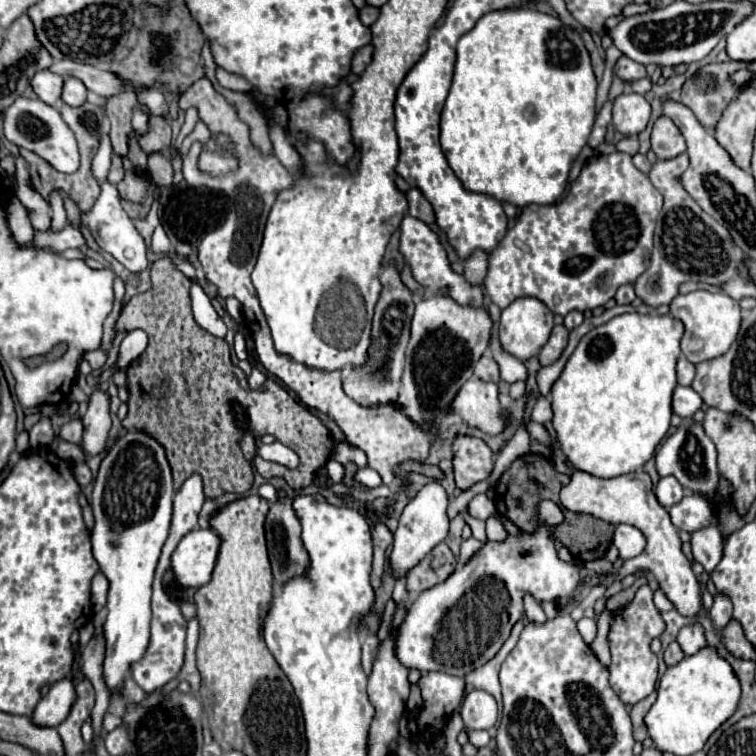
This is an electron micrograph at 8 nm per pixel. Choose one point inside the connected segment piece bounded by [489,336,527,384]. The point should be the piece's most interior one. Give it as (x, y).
(512, 369)

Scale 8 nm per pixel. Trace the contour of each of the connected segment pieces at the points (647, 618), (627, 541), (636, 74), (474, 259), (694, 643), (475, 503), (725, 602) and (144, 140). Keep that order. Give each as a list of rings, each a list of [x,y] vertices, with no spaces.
[[[641,586],[635,598],[621,608],[611,622],[609,628],[609,648],[611,648],[611,666],[609,666],[609,684],[613,692],[625,704],[637,704],[645,696],[655,690],[657,684],[657,656],[651,652],[651,640],[665,632],[665,622],[661,612],[653,604],[653,590],[649,586]]]
[[[619,524],[615,528],[613,542],[615,542],[617,550],[619,550],[619,558],[621,560],[635,558],[645,548],[645,536],[641,534],[641,530],[637,530],[635,526],[629,526],[629,524]]]
[[[621,56],[615,64],[615,72],[619,78],[627,80],[627,82],[633,82],[633,80],[639,80],[639,78],[645,78],[647,72],[645,72],[645,66],[643,64],[635,64],[635,60],[627,58],[627,56]]]
[[[479,250],[471,258],[465,260],[465,264],[463,264],[463,276],[465,276],[467,284],[471,284],[471,286],[483,286],[485,274],[487,274],[487,254]]]
[[[693,624],[693,626],[685,626],[679,636],[677,636],[677,642],[681,646],[681,650],[685,652],[685,656],[693,656],[695,652],[699,652],[701,648],[705,648],[705,634],[703,634],[703,628],[701,624]]]
[[[479,494],[475,496],[471,502],[469,502],[469,514],[475,516],[475,518],[481,518],[481,520],[487,520],[495,514],[495,504],[493,500],[489,500],[485,494]]]
[[[717,592],[713,598],[713,606],[709,610],[713,626],[723,628],[731,620],[731,612],[733,612],[733,604],[731,604],[729,596],[723,596],[723,592]]]
[[[149,114],[149,132],[145,136],[137,136],[141,148],[145,152],[157,152],[171,146],[171,126],[167,118]]]

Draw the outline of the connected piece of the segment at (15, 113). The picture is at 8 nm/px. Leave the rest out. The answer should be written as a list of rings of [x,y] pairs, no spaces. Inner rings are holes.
[[[27,98],[15,100],[5,110],[5,136],[9,142],[17,144],[19,148],[27,148],[39,154],[59,172],[75,172],[79,168],[79,152],[77,152],[75,134],[65,124],[59,110],[49,104],[43,104],[41,100],[27,100]]]

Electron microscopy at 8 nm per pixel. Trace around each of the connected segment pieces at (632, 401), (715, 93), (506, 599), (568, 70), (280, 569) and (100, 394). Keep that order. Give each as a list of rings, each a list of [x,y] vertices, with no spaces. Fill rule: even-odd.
[[[633,312],[615,316],[581,338],[549,392],[557,448],[575,470],[583,470],[597,478],[615,478],[643,468],[643,464],[655,454],[657,444],[663,440],[671,424],[671,394],[677,384],[675,364],[681,354],[681,336],[683,324],[669,314],[643,316]]]
[[[733,60],[725,64],[707,64],[685,80],[681,88],[681,102],[693,110],[697,120],[709,132],[713,132],[713,126],[727,104],[739,94],[739,86],[731,84],[729,74],[745,66],[745,62]]]
[[[545,500],[539,504],[539,518],[541,526],[535,530],[535,534],[521,532],[519,536],[511,536],[503,544],[487,542],[465,566],[461,566],[457,572],[453,572],[443,584],[437,584],[435,588],[429,588],[427,592],[421,592],[405,612],[403,622],[395,630],[395,656],[405,668],[417,668],[421,672],[429,670],[441,670],[453,676],[465,676],[467,672],[483,666],[487,660],[491,660],[497,650],[507,640],[513,624],[523,618],[523,592],[531,592],[537,602],[549,600],[549,602],[563,602],[579,584],[579,572],[577,564],[559,560],[551,536],[549,524],[563,522],[561,508]]]
[[[507,8],[499,12],[489,12],[483,18],[477,20],[477,24],[465,32],[457,46],[455,46],[455,74],[453,84],[449,90],[449,96],[445,100],[443,112],[441,112],[441,148],[443,154],[455,172],[455,176],[461,180],[463,188],[475,194],[487,194],[499,202],[509,202],[517,208],[525,208],[527,204],[553,204],[567,186],[569,170],[573,166],[573,160],[579,156],[581,148],[587,144],[593,122],[595,122],[595,92],[597,92],[597,80],[591,68],[589,52],[581,40],[581,36],[563,24],[559,18],[531,10],[531,8]]]
[[[277,490],[277,500],[271,502],[267,518],[265,518],[265,538],[267,538],[267,550],[269,550],[269,560],[271,560],[271,570],[273,578],[277,584],[283,584],[295,574],[301,574],[307,568],[307,552],[301,544],[301,522],[295,516],[295,510],[291,506],[291,500],[287,498],[285,490]]]
[[[93,390],[89,396],[89,410],[83,416],[83,450],[87,454],[101,454],[107,446],[107,434],[111,430],[111,416],[109,416],[109,394],[103,390]]]

